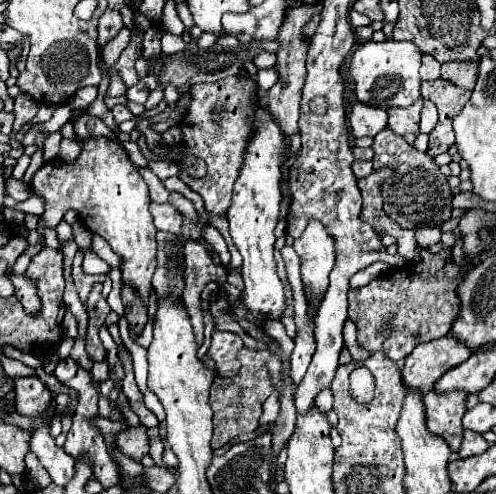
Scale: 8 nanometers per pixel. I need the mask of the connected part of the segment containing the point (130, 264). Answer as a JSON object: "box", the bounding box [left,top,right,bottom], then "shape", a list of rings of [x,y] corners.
{"box":[31,136,157,302],"shape":[[[91,136],[83,140],[81,154],[73,162],[51,160],[43,164],[35,174],[35,186],[31,180],[31,192],[45,200],[45,214],[37,226],[43,234],[45,226],[57,226],[67,208],[79,212],[85,226],[107,240],[115,254],[123,258],[121,274],[127,284],[135,284],[139,294],[147,302],[151,290],[151,276],[155,272],[157,228],[149,212],[149,190],[145,180],[133,162],[127,160],[127,152],[113,138]]]}

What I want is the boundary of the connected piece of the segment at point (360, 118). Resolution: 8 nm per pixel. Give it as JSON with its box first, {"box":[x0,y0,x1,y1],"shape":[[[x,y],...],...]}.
{"box":[349,102,387,138],"shape":[[[357,102],[349,116],[351,134],[355,138],[361,136],[377,136],[381,130],[387,128],[387,110],[385,108],[373,108],[367,104]]]}

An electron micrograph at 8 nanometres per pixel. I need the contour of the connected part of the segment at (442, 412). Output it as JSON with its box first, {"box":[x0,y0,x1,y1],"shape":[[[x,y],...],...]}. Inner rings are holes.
{"box":[423,392,467,452],"shape":[[[429,392],[423,396],[427,410],[427,428],[439,436],[443,436],[453,452],[459,450],[463,440],[461,418],[467,412],[467,394],[465,392]]]}

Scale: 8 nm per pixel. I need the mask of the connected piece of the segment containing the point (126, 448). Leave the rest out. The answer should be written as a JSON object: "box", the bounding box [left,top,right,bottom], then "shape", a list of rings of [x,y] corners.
{"box":[115,424,149,460],"shape":[[[143,424],[137,426],[137,428],[129,426],[127,432],[121,432],[121,434],[115,438],[115,446],[117,446],[123,454],[127,454],[127,456],[131,456],[131,458],[135,458],[135,460],[141,460],[143,456],[149,454],[147,428],[145,428]]]}

